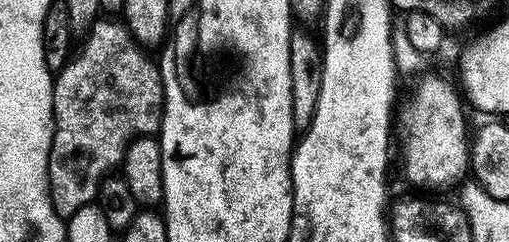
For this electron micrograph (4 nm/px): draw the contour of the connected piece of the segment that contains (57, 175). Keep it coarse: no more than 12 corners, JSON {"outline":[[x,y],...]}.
{"outline":[[99,18],[53,76],[48,173],[63,221],[94,167],[162,129],[159,64]]}

